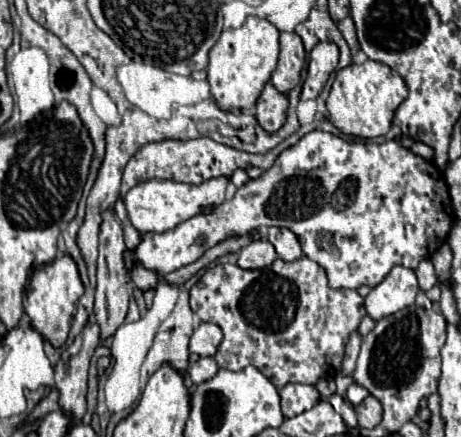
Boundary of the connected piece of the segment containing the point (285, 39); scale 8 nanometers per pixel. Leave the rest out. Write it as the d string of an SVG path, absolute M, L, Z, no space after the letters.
M282 33L280 35L280 59L278 67L272 73L272 85L280 93L288 93L300 81L300 71L304 67L304 45L296 33Z

